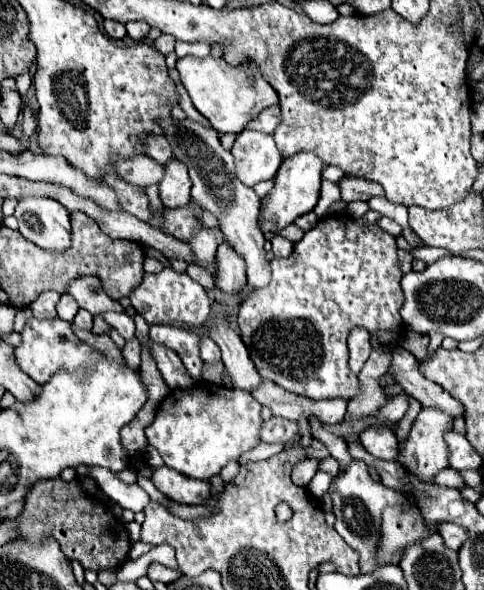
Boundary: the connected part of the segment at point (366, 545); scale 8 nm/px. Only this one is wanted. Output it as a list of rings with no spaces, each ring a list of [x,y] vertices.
[[[352,461],[346,467],[342,467],[340,473],[332,479],[328,493],[332,497],[332,513],[336,515],[336,523],[334,523],[336,533],[354,551],[360,553],[360,571],[362,573],[374,571],[378,567],[376,557],[374,557],[374,549],[376,549],[378,537],[380,537],[382,511],[388,505],[404,505],[406,499],[398,491],[384,487],[380,481],[374,481],[370,477],[370,471],[364,461]]]

